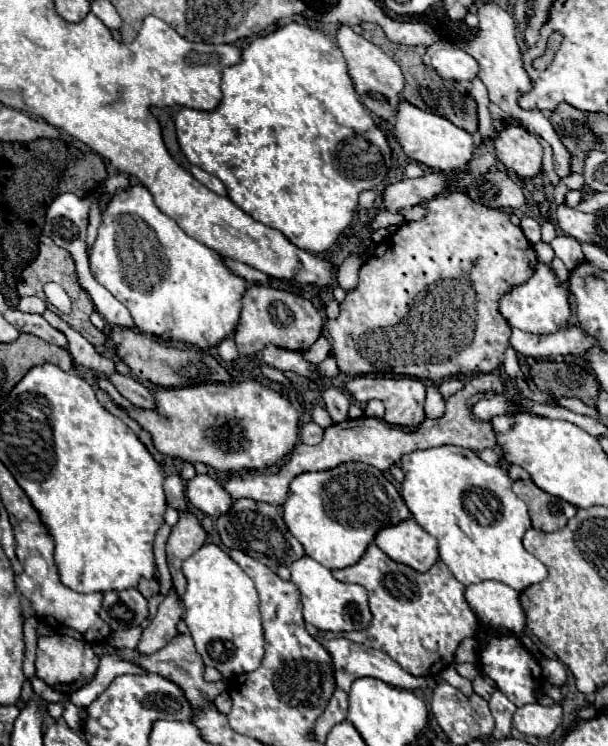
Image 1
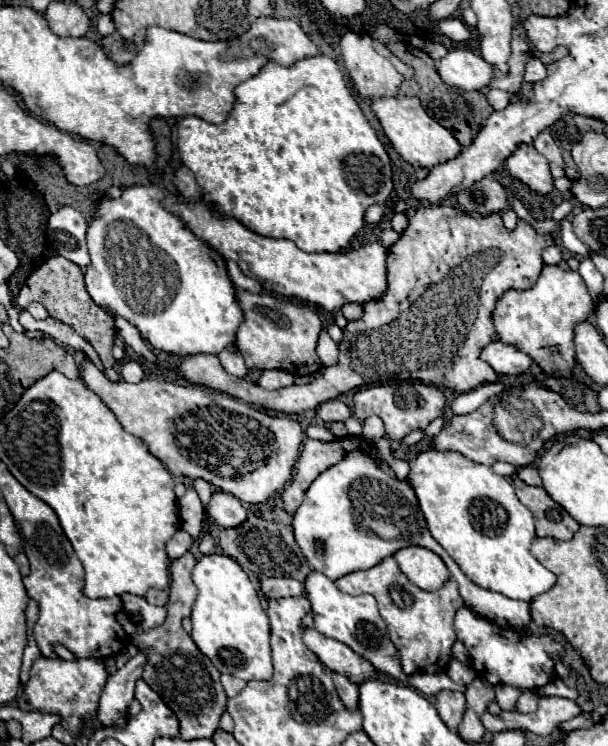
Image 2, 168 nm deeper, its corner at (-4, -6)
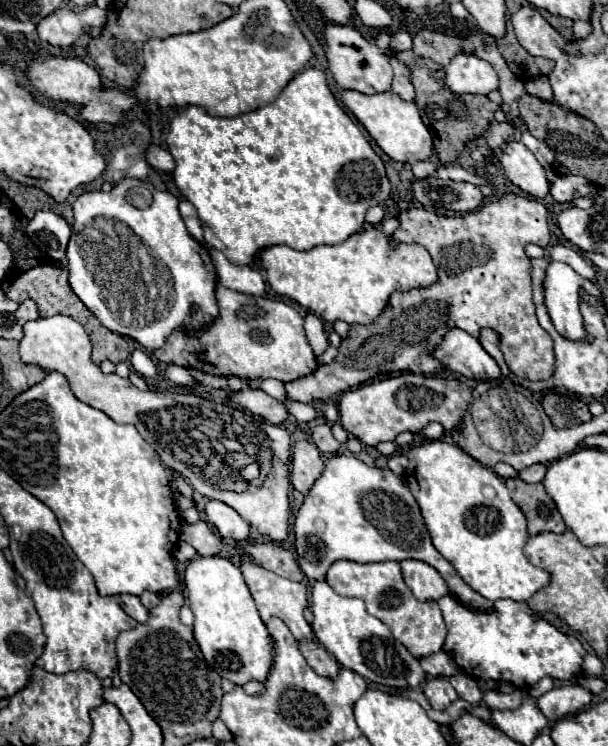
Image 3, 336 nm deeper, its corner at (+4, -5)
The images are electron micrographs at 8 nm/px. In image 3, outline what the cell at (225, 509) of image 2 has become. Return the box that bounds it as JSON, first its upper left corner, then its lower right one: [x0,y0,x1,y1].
[206,500,250,542]

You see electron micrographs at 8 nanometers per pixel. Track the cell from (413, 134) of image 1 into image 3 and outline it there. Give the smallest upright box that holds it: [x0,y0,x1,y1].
[342,90,434,164]

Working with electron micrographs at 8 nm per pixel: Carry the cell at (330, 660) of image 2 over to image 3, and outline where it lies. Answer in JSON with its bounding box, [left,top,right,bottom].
[242,554,316,642]

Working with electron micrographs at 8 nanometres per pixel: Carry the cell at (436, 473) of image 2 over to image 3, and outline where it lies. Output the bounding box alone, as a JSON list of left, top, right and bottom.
[404,440,550,602]

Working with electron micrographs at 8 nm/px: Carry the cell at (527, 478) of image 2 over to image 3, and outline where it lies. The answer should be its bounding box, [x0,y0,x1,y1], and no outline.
[518,464,546,484]

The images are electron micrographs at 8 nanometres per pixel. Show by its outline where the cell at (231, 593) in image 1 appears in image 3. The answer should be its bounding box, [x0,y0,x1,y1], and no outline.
[184,556,270,686]

